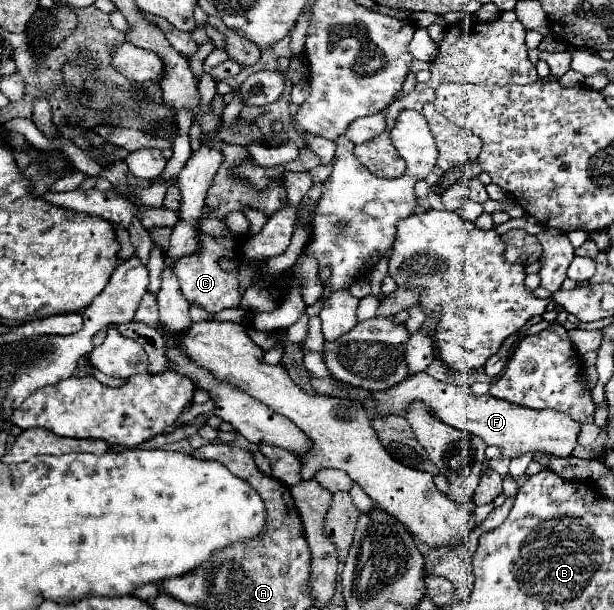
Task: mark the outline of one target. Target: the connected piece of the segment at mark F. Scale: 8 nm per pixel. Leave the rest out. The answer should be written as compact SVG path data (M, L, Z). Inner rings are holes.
M427 373L411 375L405 381L397 383L391 389L385 389L385 391L365 391L365 389L353 389L349 385L343 391L339 391L337 381L333 377L331 379L311 377L311 385L317 393L323 393L323 395L339 395L339 397L351 397L351 399L375 397L381 401L379 413L401 415L411 401L423 401L443 423L453 425L465 433L481 437L487 445L499 447L501 457L509 457L509 459L515 459L529 451L551 453L557 457L571 457L571 453L579 441L579 431L581 431L581 423L573 421L571 417L567 417L559 411L553 411L553 409L533 411L533 409L527 409L521 405L513 405L509 401L495 399L491 395L477 397L477 395L473 395L473 391L469 387L443 383L443 381L429 377Z

